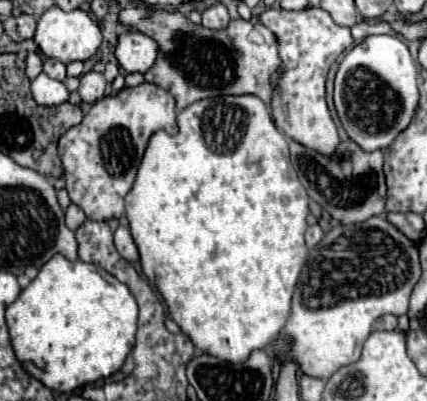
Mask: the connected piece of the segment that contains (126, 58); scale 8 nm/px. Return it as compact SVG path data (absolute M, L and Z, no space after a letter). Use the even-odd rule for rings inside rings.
M128 31L118 37L114 55L124 71L146 73L146 69L154 65L156 51L158 51L156 41L150 41L150 37L146 37L140 31Z

